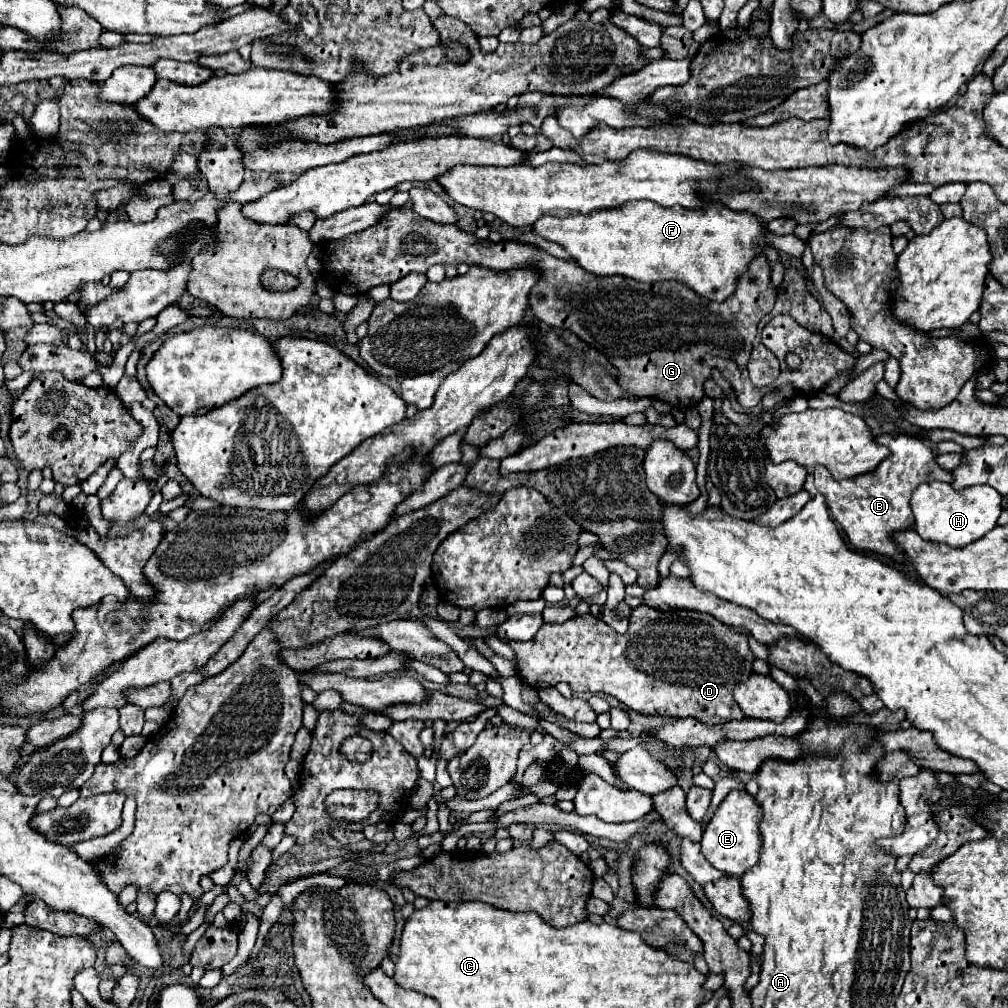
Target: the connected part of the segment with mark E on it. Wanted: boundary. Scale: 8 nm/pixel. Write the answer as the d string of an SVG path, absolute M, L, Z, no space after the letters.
M732 791L704 829L700 845L706 861L732 877L742 877L750 867L754 867L760 857L760 813L760 805L746 791Z

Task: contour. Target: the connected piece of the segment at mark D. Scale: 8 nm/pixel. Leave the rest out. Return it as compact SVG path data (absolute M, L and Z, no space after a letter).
M640 605L632 611L632 617L630 617L630 625L628 625L628 631L624 635L618 635L614 633L612 627L608 627L604 621L592 617L590 613L586 615L576 615L572 619L568 619L566 623L560 623L560 625L542 625L540 631L536 633L536 637L532 637L530 641L506 641L514 655L516 655L516 675L522 683L530 685L532 689L546 689L546 687L554 687L558 683L568 683L570 689L574 693L584 693L584 691L590 691L590 693L608 693L612 697L616 697L618 701L622 701L624 705L628 705L630 709L642 713L642 715L662 715L662 717L676 717L676 719L684 719L684 717L692 717L700 723L706 723L706 725L720 725L720 723L726 723L726 721L732 721L732 719L744 719L744 713L740 713L740 707L736 705L734 697L732 697L732 689L740 683L740 681L746 681L754 669L752 669L752 663L754 663L754 653L750 651L748 647L748 637L746 635L740 635L736 631L732 631L728 625L720 623L716 617L712 615L706 615L706 613L700 613L700 611L658 611L658 609L652 609L648 605Z

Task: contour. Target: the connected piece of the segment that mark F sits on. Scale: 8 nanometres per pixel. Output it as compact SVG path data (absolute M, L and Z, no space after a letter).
M628 201L628 205L620 205L616 209L600 209L588 215L572 215L572 217L540 217L532 231L546 241L558 243L566 249L566 253L588 273L594 275L622 275L642 283L656 281L680 281L694 289L698 295L710 301L724 301L736 289L738 275L744 273L748 263L762 253L762 247L768 245L762 239L764 223L758 221L752 213L736 213L720 203L708 203L700 209L684 209L684 207L660 207L652 201Z

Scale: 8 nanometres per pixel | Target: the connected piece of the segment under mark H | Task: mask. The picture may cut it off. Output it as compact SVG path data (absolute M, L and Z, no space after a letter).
M932 481L916 487L910 499L910 507L914 513L914 531L932 543L942 543L954 549L962 549L972 541L984 537L988 531L996 527L996 519L1002 513L1002 497L996 489L988 485L974 485L968 489L954 491L948 483Z

